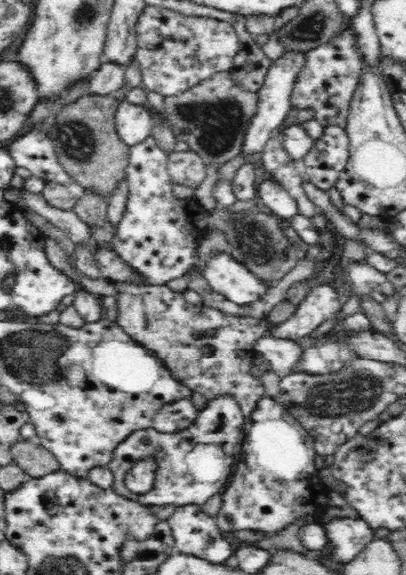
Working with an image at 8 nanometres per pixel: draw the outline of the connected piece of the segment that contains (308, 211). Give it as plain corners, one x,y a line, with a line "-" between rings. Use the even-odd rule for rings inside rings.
273,133
269,142
263,148
261,163
264,169
269,172
271,178
279,182
283,189
295,199
300,215
309,219
323,214
319,208
305,193
304,181
297,168
295,168
295,159
289,154
283,146
283,134

